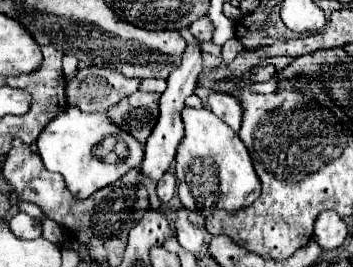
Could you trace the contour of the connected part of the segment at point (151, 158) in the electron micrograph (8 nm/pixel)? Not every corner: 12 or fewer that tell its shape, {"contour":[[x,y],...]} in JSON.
{"contour":[[187,46],[167,78],[141,174],[169,170],[183,138],[183,100],[201,74],[199,46]]}

